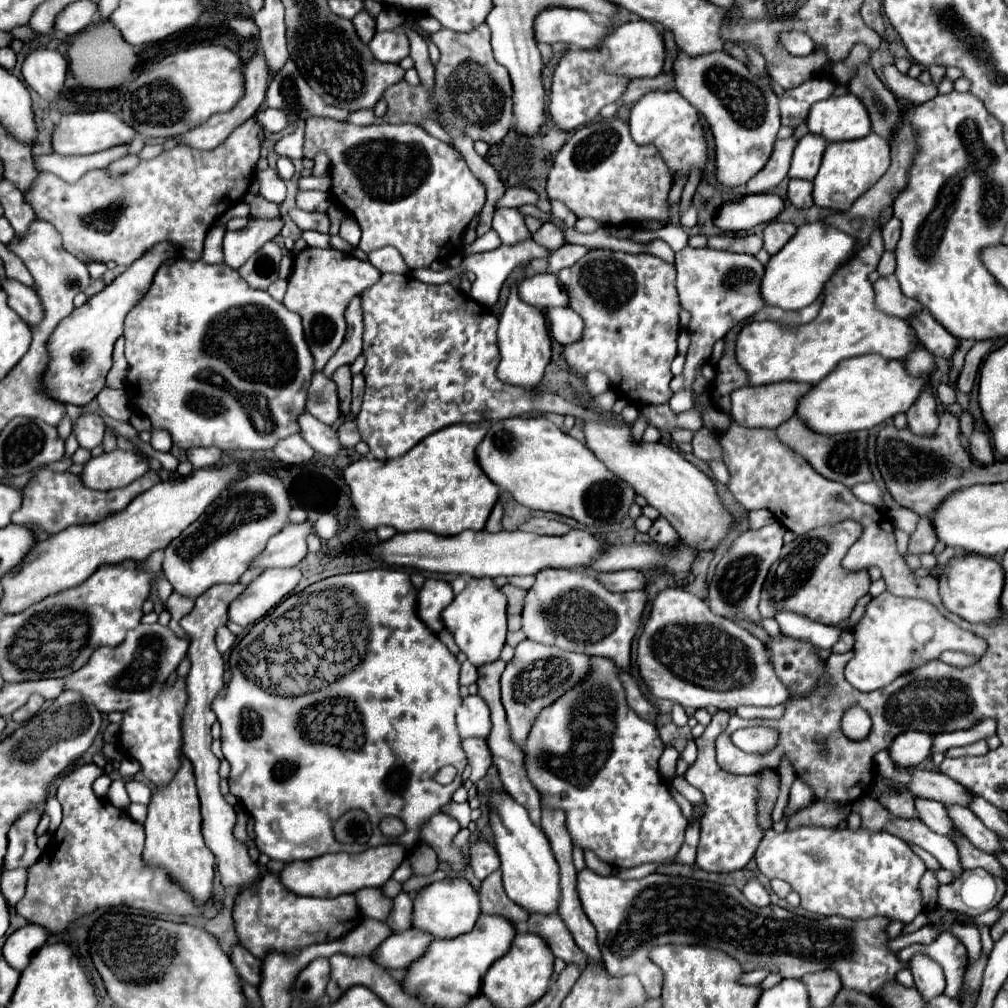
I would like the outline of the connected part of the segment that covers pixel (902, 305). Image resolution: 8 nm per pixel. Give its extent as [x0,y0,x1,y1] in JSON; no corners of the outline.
[873,276,921,320]

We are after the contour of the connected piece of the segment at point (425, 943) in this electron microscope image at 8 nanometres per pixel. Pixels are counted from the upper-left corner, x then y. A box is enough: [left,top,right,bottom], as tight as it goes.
[373,928,433,968]

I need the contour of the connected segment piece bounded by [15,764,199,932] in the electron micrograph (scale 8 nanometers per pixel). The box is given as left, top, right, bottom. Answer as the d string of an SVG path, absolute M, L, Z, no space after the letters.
M83 764L77 766L73 772L69 772L63 782L57 788L57 800L63 806L63 822L57 828L53 840L45 848L43 856L37 864L33 864L27 870L27 892L15 906L17 914L21 914L25 920L33 924L45 926L49 932L63 932L69 922L75 918L99 908L99 906L131 906L131 908L143 908L149 912L161 912L161 914L199 914L199 906L187 896L177 884L171 884L169 876L161 870L151 870L143 866L141 852L143 852L143 826L131 820L127 810L115 808L107 800L101 800L93 794L93 780L99 778L101 768L95 764Z

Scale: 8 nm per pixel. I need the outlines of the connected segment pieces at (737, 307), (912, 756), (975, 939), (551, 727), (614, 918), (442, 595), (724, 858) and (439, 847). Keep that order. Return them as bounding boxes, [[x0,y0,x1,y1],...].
[[668,246,765,414],[889,732,933,768],[949,922,981,962],[523,656,687,868],[577,868,909,998],[417,578,453,630],[685,710,763,872],[419,812,465,870]]

